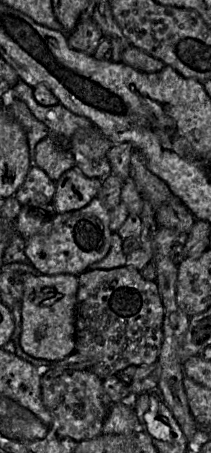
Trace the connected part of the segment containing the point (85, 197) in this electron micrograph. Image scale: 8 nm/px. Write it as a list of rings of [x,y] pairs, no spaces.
[[[76,166],[64,172],[55,182],[52,205],[57,213],[79,210],[97,197],[102,179],[88,178]]]

